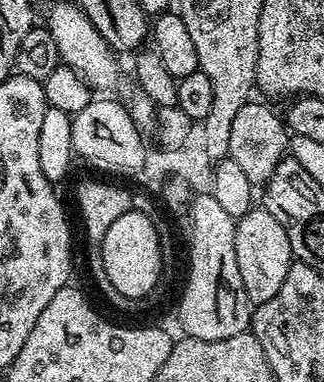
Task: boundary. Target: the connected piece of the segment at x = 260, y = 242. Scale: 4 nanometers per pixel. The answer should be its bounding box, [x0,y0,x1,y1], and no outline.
[235,207,294,306]

